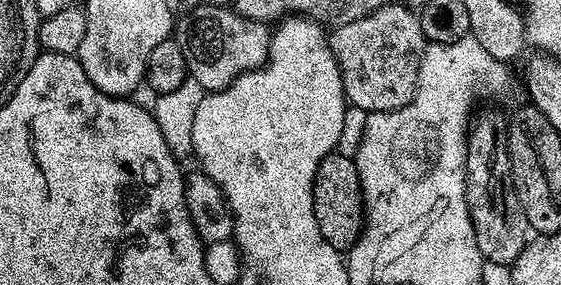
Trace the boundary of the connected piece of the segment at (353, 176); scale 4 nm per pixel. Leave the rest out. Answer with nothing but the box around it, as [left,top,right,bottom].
[314,153,366,252]

